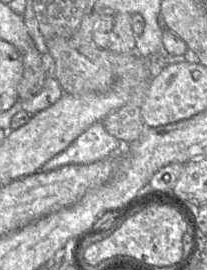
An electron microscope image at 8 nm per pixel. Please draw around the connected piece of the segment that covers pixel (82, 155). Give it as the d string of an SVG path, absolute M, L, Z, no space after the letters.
M95 122L39 171L48 172L69 164L91 164L118 155L124 147L120 140L107 132L102 122Z

